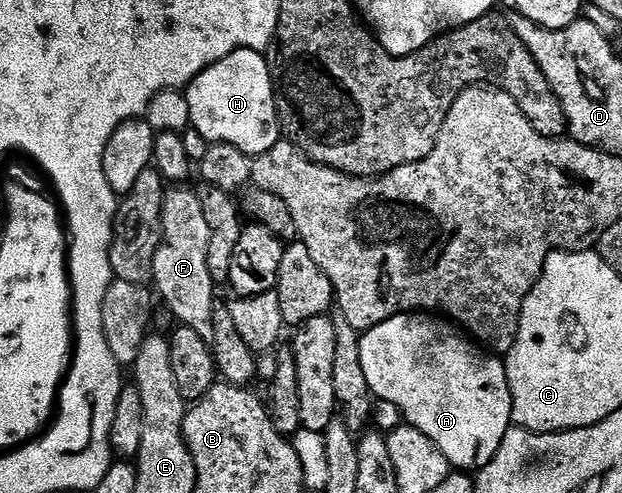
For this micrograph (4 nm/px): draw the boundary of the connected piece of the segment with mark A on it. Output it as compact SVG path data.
M424 311L419 313L399 313L397 317L386 319L386 323L378 323L378 327L368 329L362 334L360 346L362 347L362 371L366 375L366 383L370 383L370 391L373 398L386 403L394 403L394 407L398 407L398 411L402 411L405 422L413 425L418 431L422 431L422 435L426 435L426 439L430 439L430 443L434 443L434 447L438 447L438 451L442 451L442 455L446 455L449 466L453 470L479 471L486 467L486 463L490 463L490 459L494 459L494 455L498 451L506 431L513 428L512 396L510 395L510 383L508 382L508 366L499 356L485 351L475 340L465 336L453 322L443 316L429 315Z

